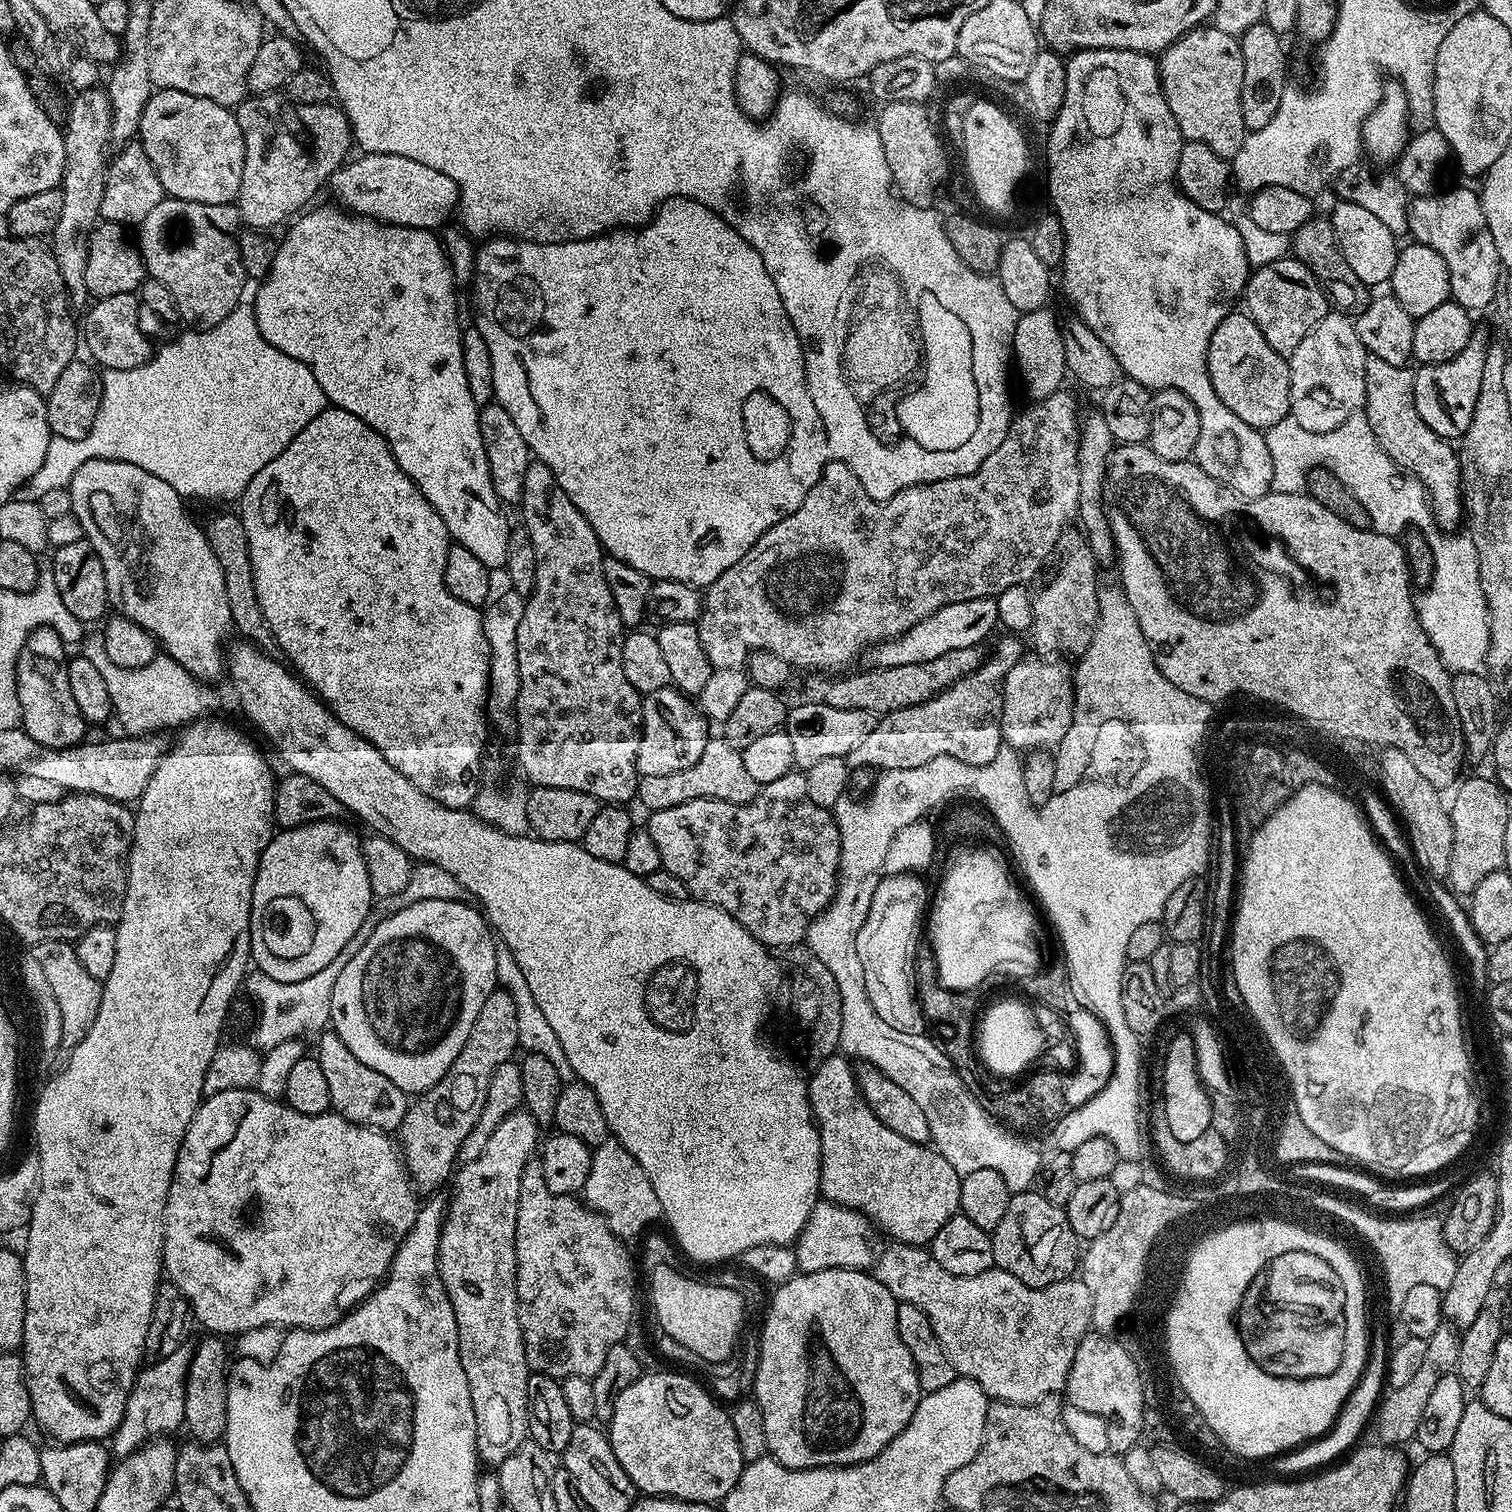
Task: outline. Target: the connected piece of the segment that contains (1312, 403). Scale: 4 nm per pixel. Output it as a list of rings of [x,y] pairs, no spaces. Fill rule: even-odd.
[[[1332,310],[1323,316],[1306,334],[1306,338],[1298,342],[1288,360],[1290,415],[1296,419],[1298,426],[1311,432],[1329,432],[1342,426],[1350,414],[1361,411],[1366,394],[1367,357],[1351,315]]]

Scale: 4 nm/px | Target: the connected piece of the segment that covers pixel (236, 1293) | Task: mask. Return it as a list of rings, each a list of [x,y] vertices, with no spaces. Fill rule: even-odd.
[[[251,1088],[225,1090],[221,1093],[207,1097],[201,1103],[200,1109],[194,1114],[194,1118],[190,1122],[190,1126],[186,1130],[186,1138],[182,1138],[182,1146],[176,1155],[176,1165],[174,1166],[174,1174],[170,1182],[170,1190],[168,1191],[168,1201],[166,1202],[166,1210],[164,1211],[164,1266],[163,1271],[166,1273],[167,1279],[180,1287],[182,1294],[188,1299],[188,1306],[193,1317],[200,1319],[200,1324],[212,1334],[224,1334],[220,1332],[232,1332],[239,1334],[246,1331],[254,1330],[255,1327],[276,1327],[283,1330],[291,1330],[294,1328],[328,1328],[332,1324],[337,1324],[340,1317],[345,1312],[352,1311],[357,1304],[362,1303],[365,1298],[373,1292],[374,1289],[388,1275],[388,1268],[392,1264],[392,1259],[396,1253],[397,1246],[404,1241],[406,1234],[414,1226],[416,1214],[418,1211],[417,1193],[414,1191],[414,1185],[409,1177],[408,1169],[405,1168],[401,1153],[398,1151],[397,1145],[392,1144],[387,1135],[383,1132],[376,1131],[375,1128],[363,1128],[357,1124],[351,1124],[346,1118],[333,1114],[331,1111],[323,1112],[320,1116],[307,1116],[306,1114],[298,1114],[298,1110],[294,1110],[288,1104],[280,1100],[271,1100],[264,1097],[262,1093]]]

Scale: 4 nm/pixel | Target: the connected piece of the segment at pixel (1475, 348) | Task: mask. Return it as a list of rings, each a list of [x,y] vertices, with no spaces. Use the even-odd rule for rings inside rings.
[[[1473,334],[1466,342],[1466,350],[1461,350],[1450,362],[1425,364],[1415,369],[1414,406],[1422,414],[1422,422],[1434,430],[1443,440],[1459,441],[1470,430],[1470,418],[1474,418],[1474,405],[1478,402],[1478,389],[1482,384],[1482,366],[1486,366],[1489,341],[1480,334]]]

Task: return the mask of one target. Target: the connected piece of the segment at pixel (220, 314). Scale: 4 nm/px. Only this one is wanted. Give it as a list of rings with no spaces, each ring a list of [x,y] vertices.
[[[166,198],[158,202],[158,206],[154,206],[154,210],[150,210],[150,214],[146,214],[146,218],[138,225],[138,247],[147,275],[162,282],[162,286],[170,290],[178,316],[188,323],[185,325],[196,330],[213,328],[241,303],[240,295],[244,292],[244,284],[246,285],[236,241],[236,231],[241,224],[240,210],[235,203],[203,204]]]

